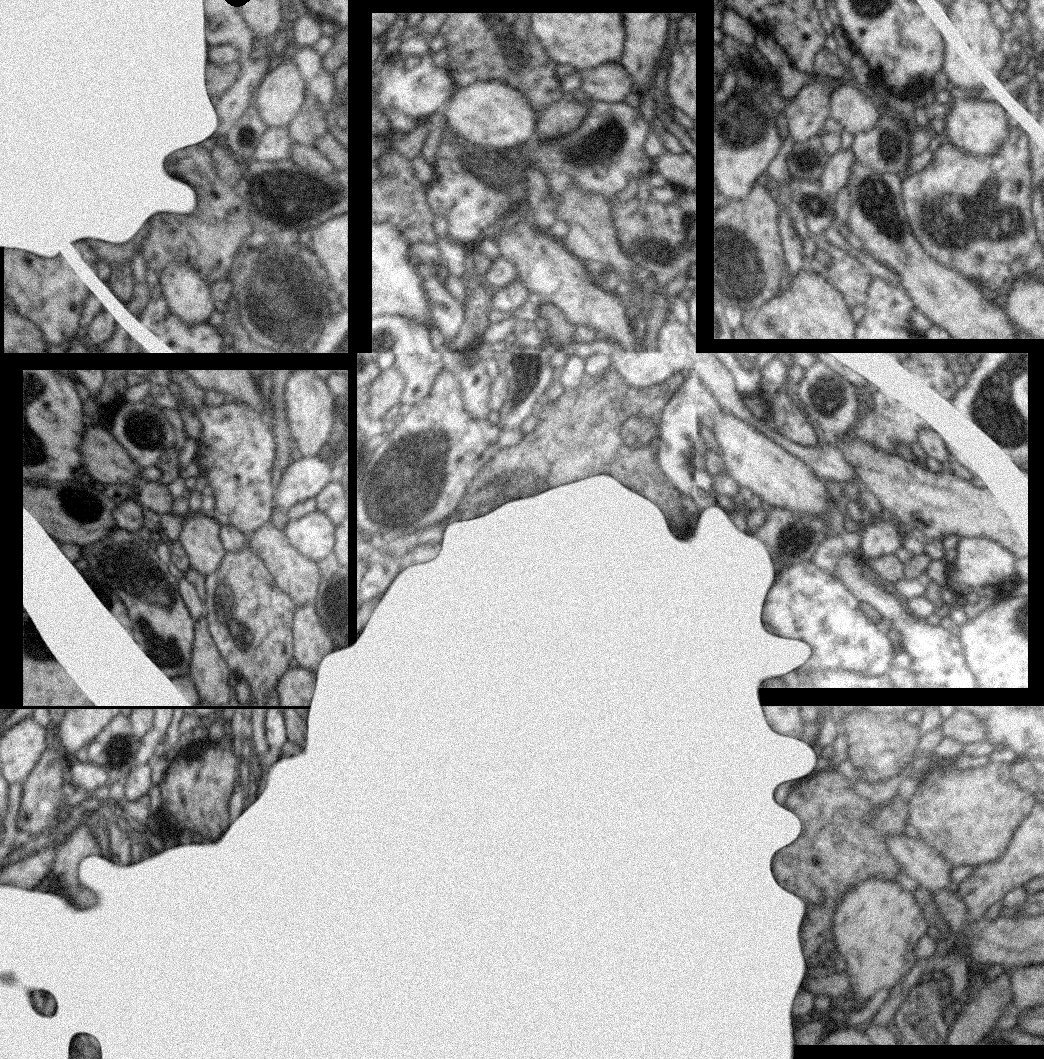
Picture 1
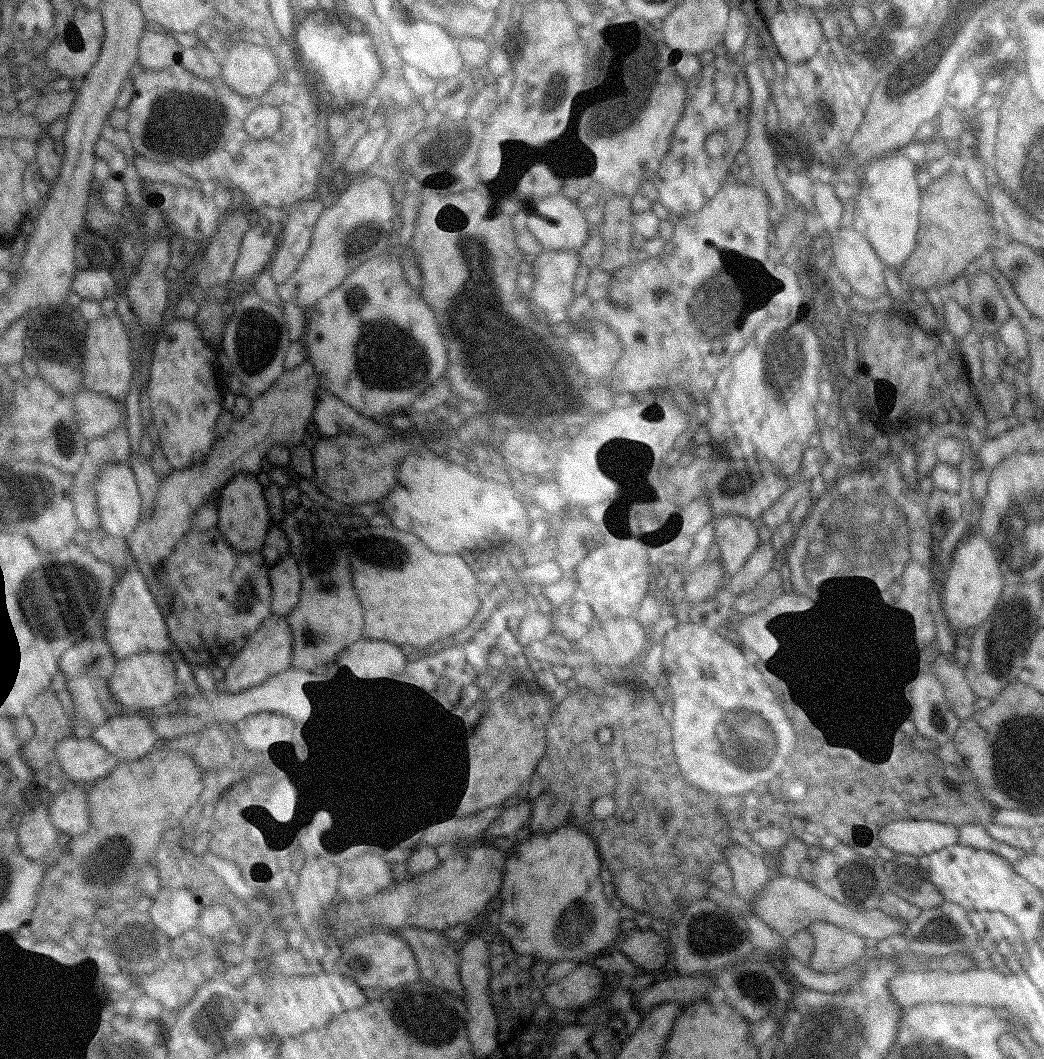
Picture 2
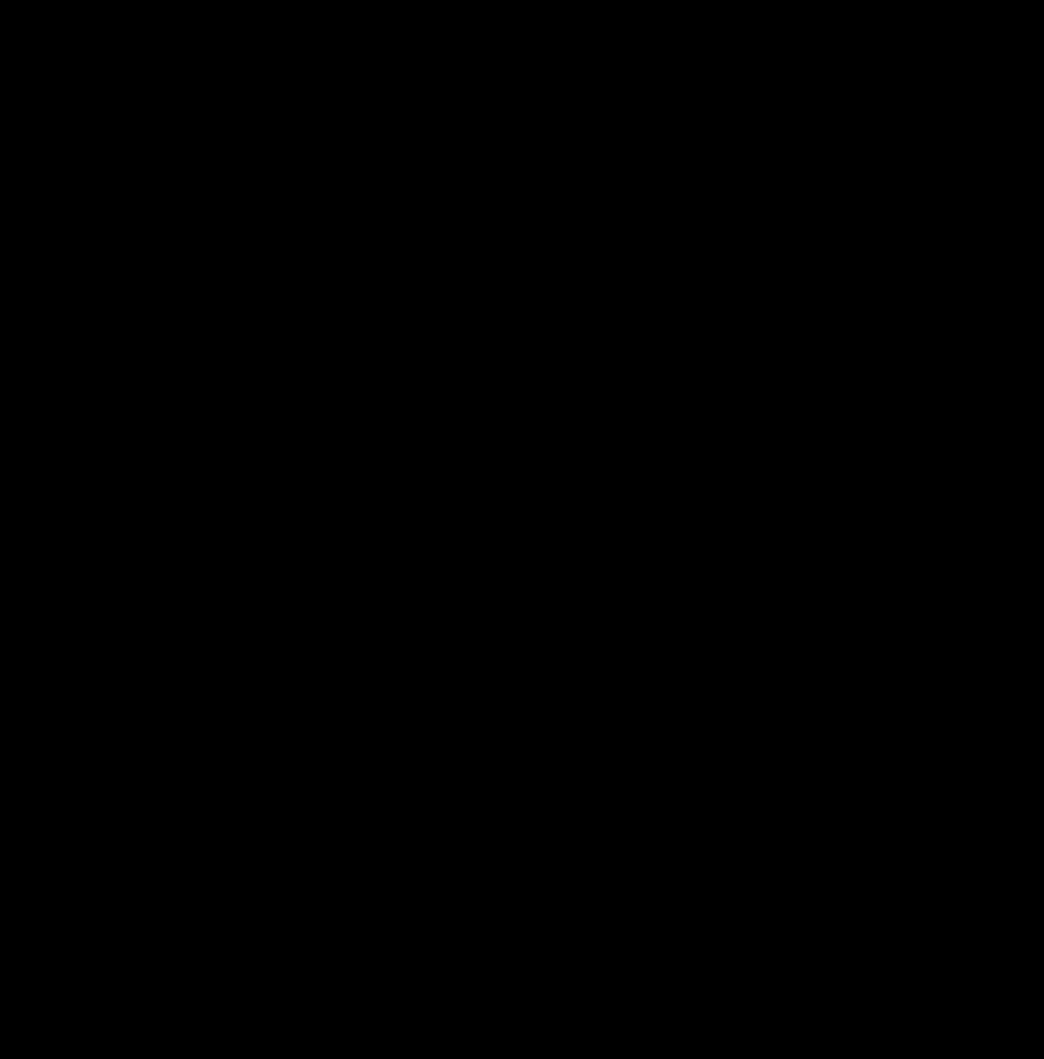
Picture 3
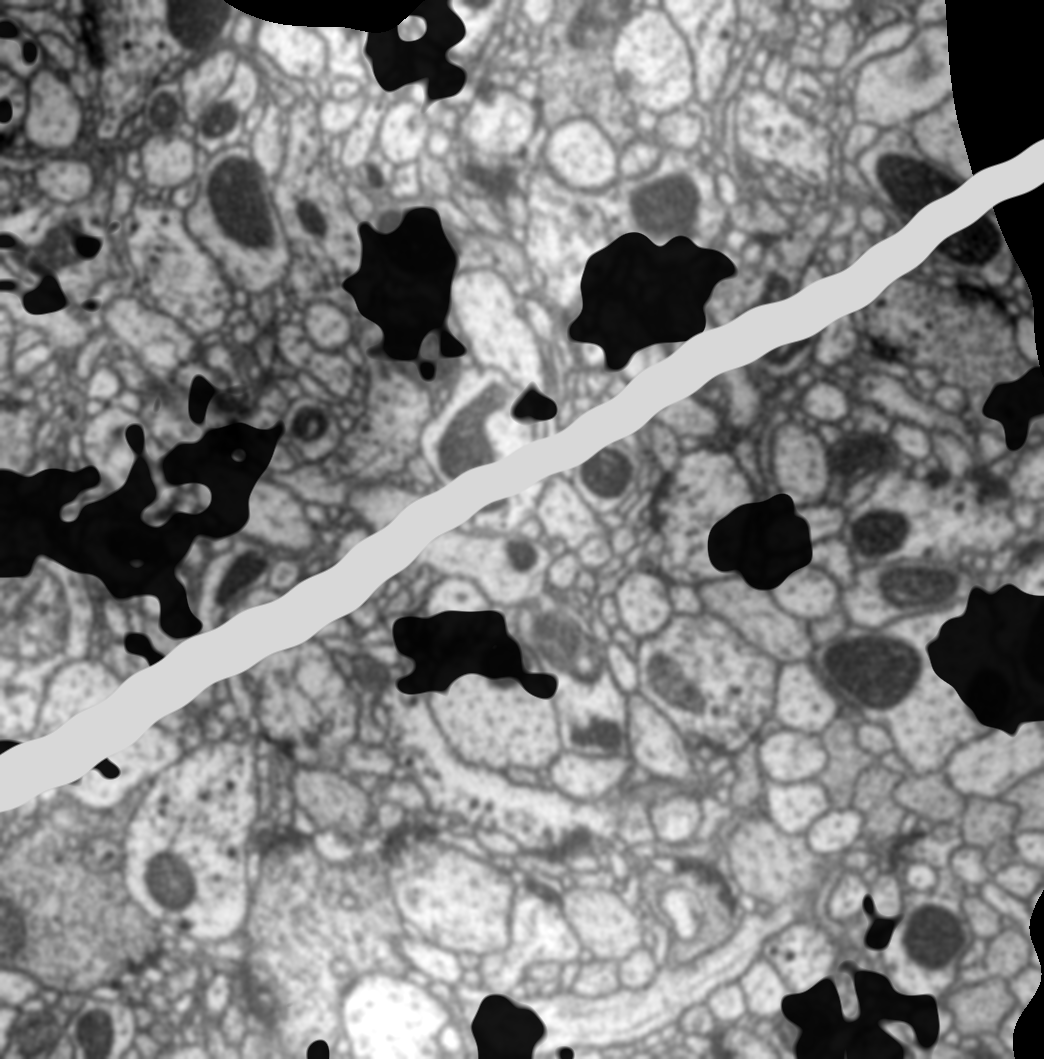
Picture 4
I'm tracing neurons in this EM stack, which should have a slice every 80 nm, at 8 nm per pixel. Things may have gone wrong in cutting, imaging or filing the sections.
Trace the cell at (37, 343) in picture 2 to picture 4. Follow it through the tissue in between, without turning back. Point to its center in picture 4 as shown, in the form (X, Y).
(861, 459)

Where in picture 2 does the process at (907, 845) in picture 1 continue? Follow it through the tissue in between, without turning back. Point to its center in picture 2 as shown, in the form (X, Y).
(508, 823)

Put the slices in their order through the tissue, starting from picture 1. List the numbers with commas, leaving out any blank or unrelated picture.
1, 4, 2

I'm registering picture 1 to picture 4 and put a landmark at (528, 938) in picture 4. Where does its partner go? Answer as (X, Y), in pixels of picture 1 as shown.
(1029, 851)

